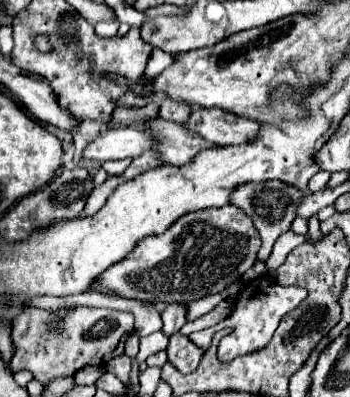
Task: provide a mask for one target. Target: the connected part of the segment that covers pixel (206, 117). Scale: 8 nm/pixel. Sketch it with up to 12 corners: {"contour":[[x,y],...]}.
{"contour":[[192,108],[184,128],[218,146],[252,142],[260,124]]}

